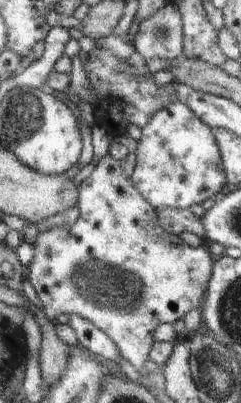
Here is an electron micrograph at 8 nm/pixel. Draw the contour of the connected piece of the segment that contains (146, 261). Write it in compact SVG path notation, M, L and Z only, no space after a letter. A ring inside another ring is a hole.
M110 154L101 158L91 175L78 186L76 206L80 216L74 224L38 232L38 239L33 244L34 257L28 265L31 286L50 319L58 314L69 314L92 322L115 343L123 359L147 376L149 371L145 368L145 361L155 344L155 327L181 320L190 310L201 306L214 260L206 244L190 247L181 237L161 228L155 209L124 175L120 161Z

